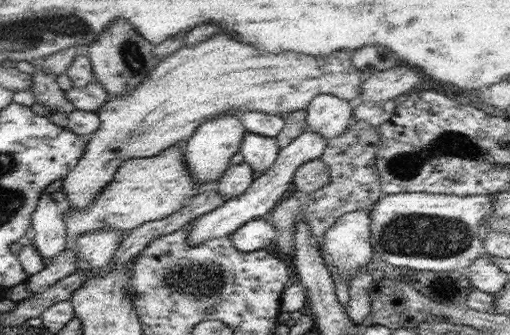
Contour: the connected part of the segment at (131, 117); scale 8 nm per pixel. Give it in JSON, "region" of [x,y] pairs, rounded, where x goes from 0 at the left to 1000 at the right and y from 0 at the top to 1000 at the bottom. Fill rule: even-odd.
{"region":[[[437,96],[429,107],[418,107],[402,125],[390,128],[382,137],[367,137],[367,143],[355,143],[355,149],[335,158],[310,179],[302,209],[296,221],[288,224],[288,233],[255,281],[243,281],[243,287],[222,287],[214,284],[208,307],[188,334],[196,352],[194,382],[173,409],[167,448],[155,475],[155,484],[141,501],[125,528],[124,555],[120,570],[131,579],[131,597],[127,612],[135,618],[167,621],[173,609],[188,594],[188,585],[202,570],[202,561],[210,561],[210,549],[218,549],[225,510],[231,507],[233,493],[241,490],[247,478],[263,472],[288,472],[304,466],[324,442],[331,442],[341,430],[347,430],[351,418],[369,418],[369,412],[390,382],[392,370],[398,370],[404,358],[414,352],[425,352],[437,346],[443,334],[451,340],[469,340],[480,328],[498,328],[500,334],[518,334],[520,340],[551,343],[555,334],[578,334],[580,328],[600,328],[606,307],[625,281],[651,281],[669,299],[688,299],[700,293],[710,278],[710,251],[716,239],[716,224],[710,209],[704,209],[690,185],[680,152],[659,152],[641,167],[614,167],[594,158],[578,158],[575,152],[563,152],[563,158],[549,161],[512,161],[516,152],[496,140],[496,134],[473,131],[469,119],[461,119],[453,101]]]}

